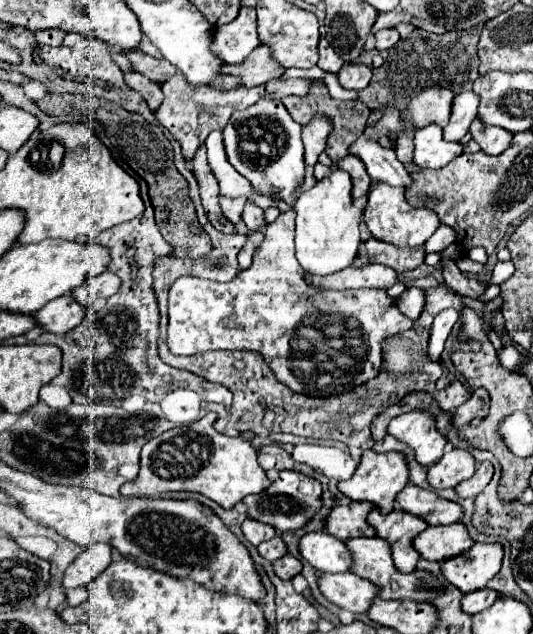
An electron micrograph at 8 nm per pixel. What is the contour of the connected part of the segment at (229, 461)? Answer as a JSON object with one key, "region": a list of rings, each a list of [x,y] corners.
{"region":[[[208,412],[202,420],[164,432],[144,444],[140,472],[136,480],[122,486],[122,496],[158,496],[164,492],[198,492],[222,508],[232,508],[248,494],[266,490],[270,480],[258,464],[258,454],[246,438],[230,438],[214,430],[216,414]]]}

